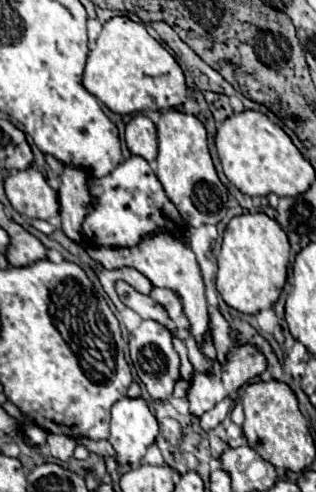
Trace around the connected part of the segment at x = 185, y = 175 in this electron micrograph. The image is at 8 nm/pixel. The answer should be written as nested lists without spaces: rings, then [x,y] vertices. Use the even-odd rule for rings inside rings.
[[[170,109],[160,113],[156,129],[158,129],[158,157],[156,157],[158,173],[156,175],[168,199],[178,207],[180,215],[192,227],[204,223],[220,223],[226,215],[228,191],[216,175],[202,121],[190,113],[180,113],[176,109]]]

